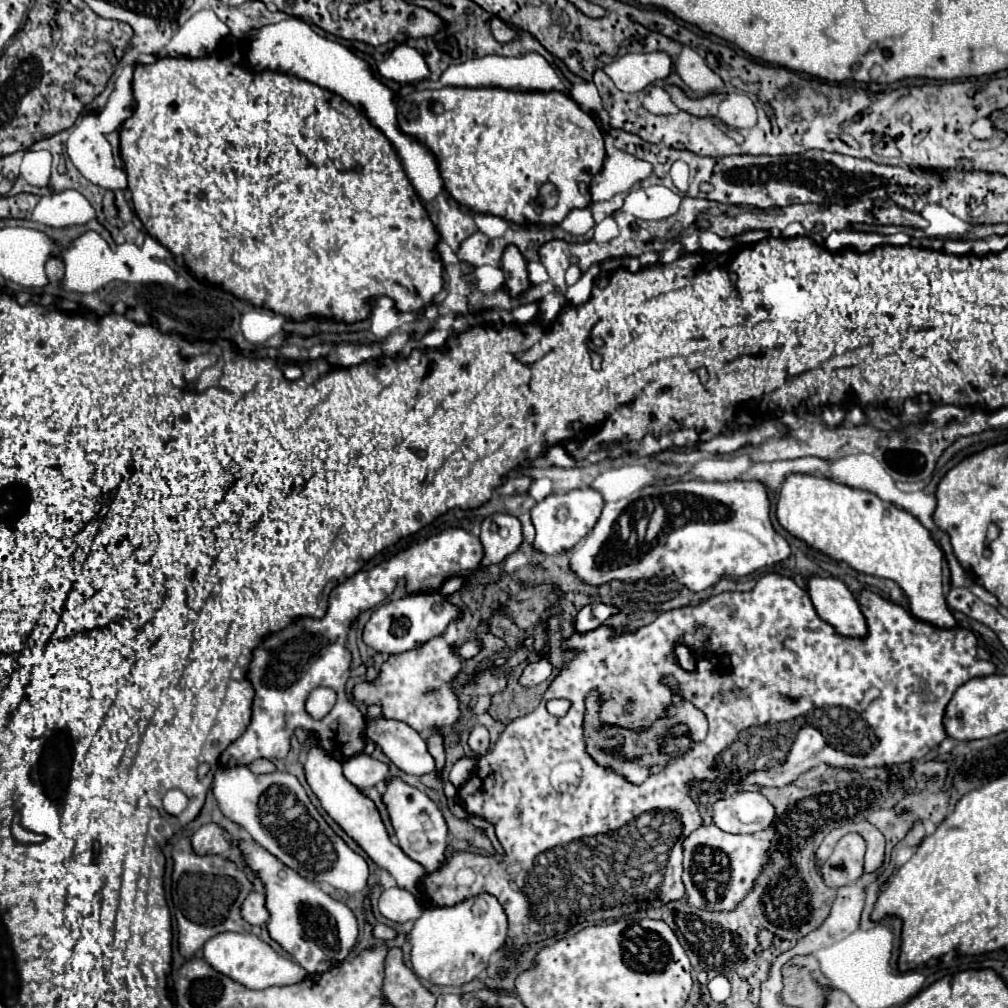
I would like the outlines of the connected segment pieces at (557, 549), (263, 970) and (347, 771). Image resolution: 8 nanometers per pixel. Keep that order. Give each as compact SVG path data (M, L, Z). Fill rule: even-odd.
M584 488L584 490L570 490L568 494L550 494L546 496L542 502L538 502L532 508L532 524L536 528L536 540L534 540L534 548L542 554L560 554L570 550L578 540L582 540L598 522L600 512L602 512L604 500L602 496L592 490L592 488ZM566 506L568 508L568 518L564 522L556 520L556 510Z
M222 932L214 938L210 938L204 946L204 960L220 974L226 974L234 982L238 982L250 990L264 990L266 986L296 984L296 982L302 982L308 974L294 960L280 956L276 950L272 950L272 946L268 946L264 940L260 940L254 934Z
M356 754L354 758L344 762L344 776L358 786L360 790L376 786L378 782L386 782L390 778L390 770L384 762L374 760L366 754Z

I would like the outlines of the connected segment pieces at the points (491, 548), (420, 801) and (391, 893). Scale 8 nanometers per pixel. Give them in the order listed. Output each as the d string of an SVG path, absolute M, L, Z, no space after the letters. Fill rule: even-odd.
M494 514L482 522L482 534L480 534L482 546L484 546L484 558L482 568L488 568L492 564L500 564L506 556L516 552L522 544L522 524L512 514ZM490 524L498 524L498 532L490 532Z
M392 778L388 782L388 790L384 794L384 804L388 808L392 826L396 830L396 838L400 848L418 864L422 864L428 872L442 868L446 862L446 846L448 846L448 826L436 802L432 802L424 792L414 786L408 786L400 778Z
M398 886L384 890L380 896L380 912L392 922L412 922L422 916L422 910L422 902L412 892Z

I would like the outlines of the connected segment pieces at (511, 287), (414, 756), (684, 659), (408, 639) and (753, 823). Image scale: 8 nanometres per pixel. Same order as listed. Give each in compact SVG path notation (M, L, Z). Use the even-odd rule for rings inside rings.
M506 246L504 256L502 256L502 272L506 276L506 290L510 292L510 296L518 296L520 292L524 292L530 286L528 280L528 270L526 270L526 260L520 254L520 250L516 246Z
M378 718L368 724L366 734L406 774L422 776L436 768L424 738L404 722Z
M684 644L676 646L674 654L676 654L676 658L678 658L678 662L680 662L680 666L682 666L684 670L694 670L698 656L696 656L688 646L684 646Z
M410 594L406 598L386 602L378 610L374 610L374 614L364 626L364 644L374 648L376 652L386 652L386 654L412 650L440 636L446 630L446 626L460 614L462 614L460 608L450 604L440 594Z
M740 792L734 798L718 798L712 804L712 820L732 834L760 832L770 826L774 806L760 792Z

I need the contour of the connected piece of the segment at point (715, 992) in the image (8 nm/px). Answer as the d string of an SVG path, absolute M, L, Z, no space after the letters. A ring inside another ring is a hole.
M718 974L708 982L708 992L714 1002L724 1002L730 996L730 980L726 974Z

